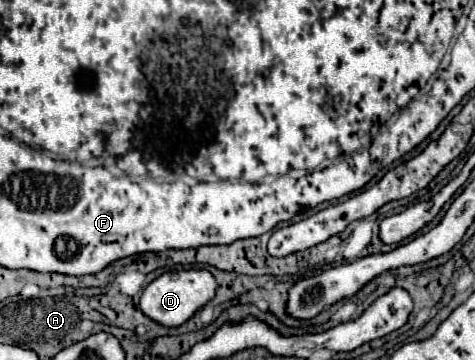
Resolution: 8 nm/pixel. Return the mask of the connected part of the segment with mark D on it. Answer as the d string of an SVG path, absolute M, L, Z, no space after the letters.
M208 270L164 272L144 288L140 298L140 308L154 322L166 328L176 328L182 326L188 318L192 318L198 308L208 304L214 298L214 294L216 294L216 280Z

